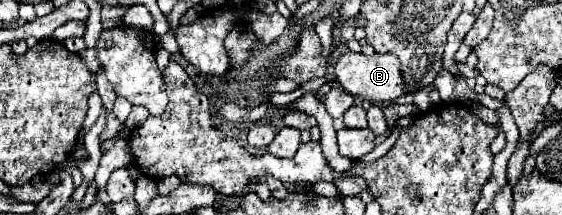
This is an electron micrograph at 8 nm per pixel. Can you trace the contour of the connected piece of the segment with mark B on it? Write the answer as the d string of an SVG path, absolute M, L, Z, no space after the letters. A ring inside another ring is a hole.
M346 52L338 58L334 66L334 76L340 82L340 86L350 92L352 96L366 98L370 102L382 104L382 102L396 102L400 96L406 94L406 82L402 80L400 72L400 60L394 54L374 54L374 56L364 56L364 54L354 54Z

